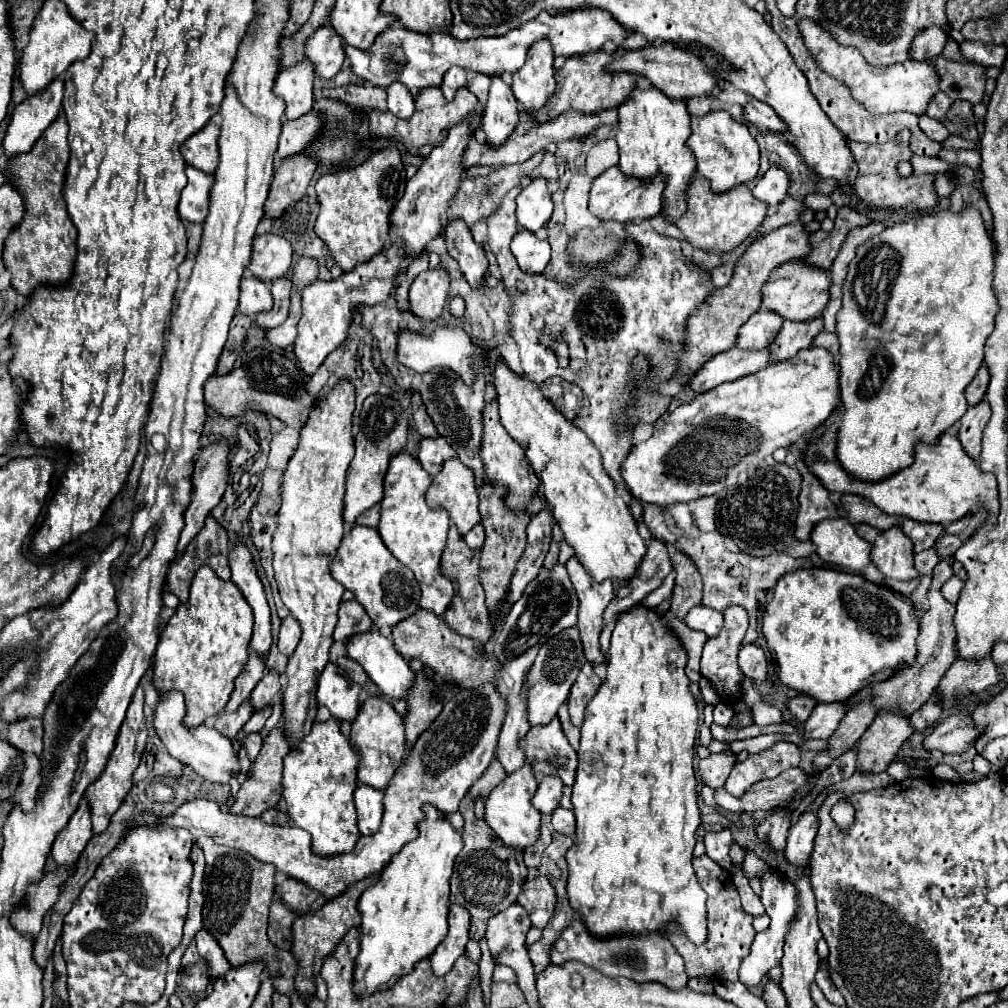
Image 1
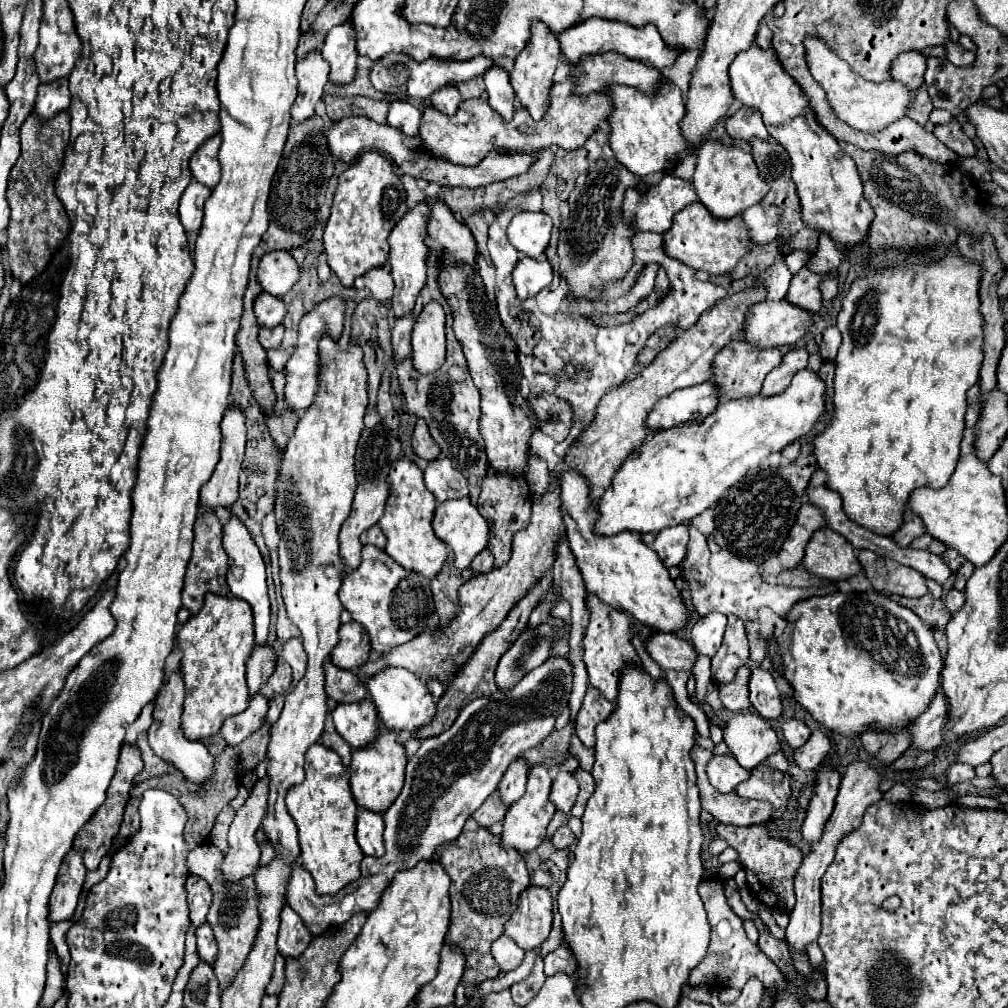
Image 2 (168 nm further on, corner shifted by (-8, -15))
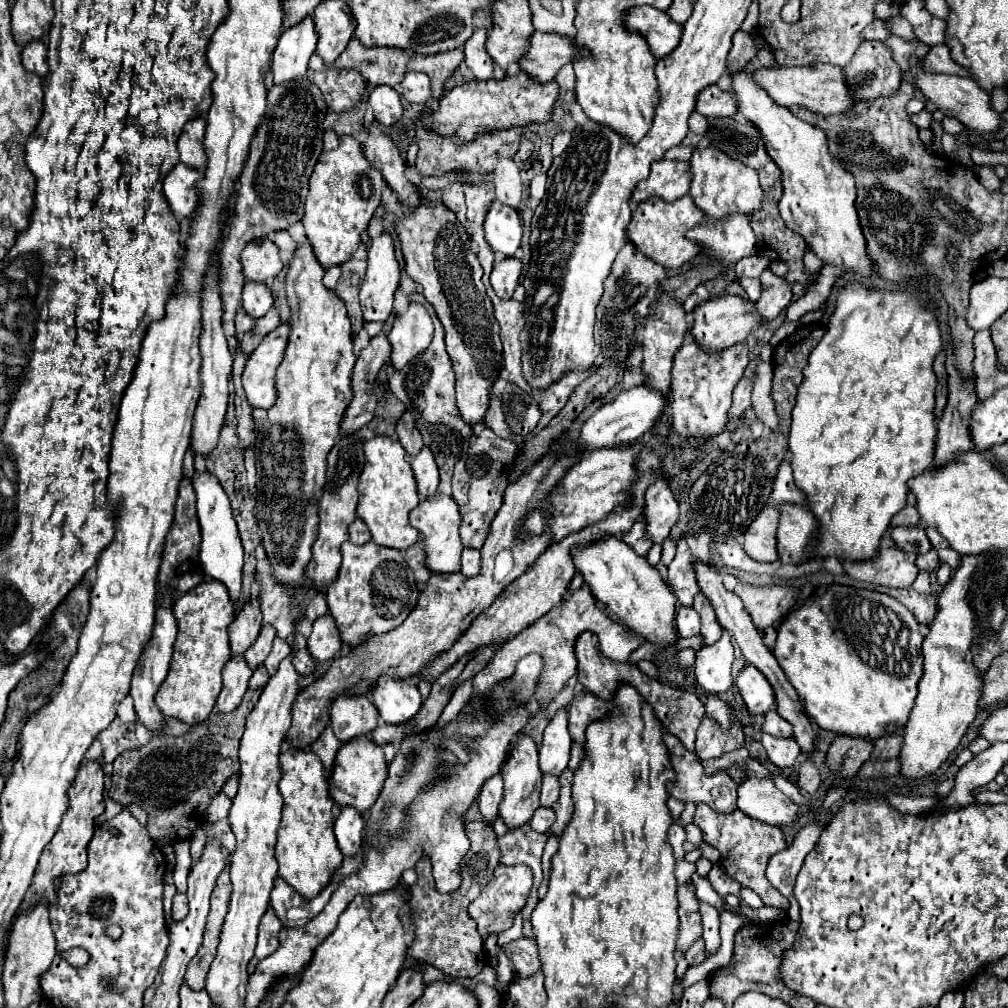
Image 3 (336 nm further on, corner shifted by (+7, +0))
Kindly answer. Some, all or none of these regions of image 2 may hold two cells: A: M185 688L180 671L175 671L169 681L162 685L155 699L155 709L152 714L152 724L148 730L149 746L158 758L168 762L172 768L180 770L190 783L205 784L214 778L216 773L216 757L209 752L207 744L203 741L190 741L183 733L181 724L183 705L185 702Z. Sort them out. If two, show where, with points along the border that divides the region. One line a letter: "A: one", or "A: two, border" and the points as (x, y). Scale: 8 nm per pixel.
A: one

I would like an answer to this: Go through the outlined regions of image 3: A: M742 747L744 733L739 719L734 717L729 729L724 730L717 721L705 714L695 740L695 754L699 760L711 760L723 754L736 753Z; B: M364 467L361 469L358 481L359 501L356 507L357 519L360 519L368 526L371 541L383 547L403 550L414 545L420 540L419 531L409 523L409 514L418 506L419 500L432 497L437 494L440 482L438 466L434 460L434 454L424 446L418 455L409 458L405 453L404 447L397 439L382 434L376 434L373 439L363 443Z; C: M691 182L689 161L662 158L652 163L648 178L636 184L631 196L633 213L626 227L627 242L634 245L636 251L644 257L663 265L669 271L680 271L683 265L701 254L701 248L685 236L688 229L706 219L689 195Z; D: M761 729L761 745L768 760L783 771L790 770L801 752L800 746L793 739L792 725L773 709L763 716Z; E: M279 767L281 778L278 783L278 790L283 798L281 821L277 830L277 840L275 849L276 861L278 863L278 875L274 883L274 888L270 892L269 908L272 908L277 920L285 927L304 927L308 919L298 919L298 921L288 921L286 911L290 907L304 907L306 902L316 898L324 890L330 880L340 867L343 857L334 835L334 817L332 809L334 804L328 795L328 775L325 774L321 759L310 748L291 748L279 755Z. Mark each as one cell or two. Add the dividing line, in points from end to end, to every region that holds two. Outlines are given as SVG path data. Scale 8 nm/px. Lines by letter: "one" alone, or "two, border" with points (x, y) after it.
A: one
B: two, border (410, 459), (408, 462), (415, 480), (414, 484), (419, 499)
C: two, border (688, 194), (669, 202), (658, 196), (649, 196), (633, 205)
D: two, border (762, 734), (766, 733), (772, 736), (792, 738)
E: two, border (279, 877), (289, 884), (305, 902)

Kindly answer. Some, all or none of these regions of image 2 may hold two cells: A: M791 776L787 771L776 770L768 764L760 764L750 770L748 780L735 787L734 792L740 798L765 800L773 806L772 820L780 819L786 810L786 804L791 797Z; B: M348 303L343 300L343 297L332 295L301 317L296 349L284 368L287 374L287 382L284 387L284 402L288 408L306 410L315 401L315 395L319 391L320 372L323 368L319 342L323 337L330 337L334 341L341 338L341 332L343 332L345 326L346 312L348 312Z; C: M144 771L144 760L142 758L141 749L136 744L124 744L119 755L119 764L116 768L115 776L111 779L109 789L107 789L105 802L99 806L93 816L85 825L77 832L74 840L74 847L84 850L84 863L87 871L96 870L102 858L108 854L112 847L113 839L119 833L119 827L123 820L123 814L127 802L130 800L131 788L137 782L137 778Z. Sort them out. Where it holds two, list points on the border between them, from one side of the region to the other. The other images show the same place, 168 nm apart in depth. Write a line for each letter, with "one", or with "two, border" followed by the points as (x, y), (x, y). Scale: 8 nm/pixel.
A: one
B: one
C: one

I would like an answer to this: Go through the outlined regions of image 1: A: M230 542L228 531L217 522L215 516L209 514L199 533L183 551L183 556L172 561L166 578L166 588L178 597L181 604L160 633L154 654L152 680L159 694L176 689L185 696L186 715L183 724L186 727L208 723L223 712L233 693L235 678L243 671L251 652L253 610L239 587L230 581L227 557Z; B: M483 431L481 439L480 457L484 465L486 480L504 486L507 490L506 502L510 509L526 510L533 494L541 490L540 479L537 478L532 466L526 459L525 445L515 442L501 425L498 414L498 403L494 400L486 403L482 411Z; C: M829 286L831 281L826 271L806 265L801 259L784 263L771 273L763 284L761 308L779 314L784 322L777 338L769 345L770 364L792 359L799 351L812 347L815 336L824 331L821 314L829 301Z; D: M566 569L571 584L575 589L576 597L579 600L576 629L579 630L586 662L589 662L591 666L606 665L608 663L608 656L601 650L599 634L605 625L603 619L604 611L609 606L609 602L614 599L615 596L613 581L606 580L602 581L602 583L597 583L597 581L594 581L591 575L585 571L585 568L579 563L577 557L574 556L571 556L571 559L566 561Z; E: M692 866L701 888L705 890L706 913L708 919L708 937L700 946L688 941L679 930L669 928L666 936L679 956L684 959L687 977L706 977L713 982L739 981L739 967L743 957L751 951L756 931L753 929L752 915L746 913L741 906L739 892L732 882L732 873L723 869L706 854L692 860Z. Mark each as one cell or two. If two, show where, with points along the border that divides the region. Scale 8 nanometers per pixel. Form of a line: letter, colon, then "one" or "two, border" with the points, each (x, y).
A: two, border (229, 580), (221, 578), (204, 565), (195, 573), (189, 596), (181, 604)
B: one
C: two, border (820, 318), (817, 317), (805, 321), (784, 320)
D: one
E: one

